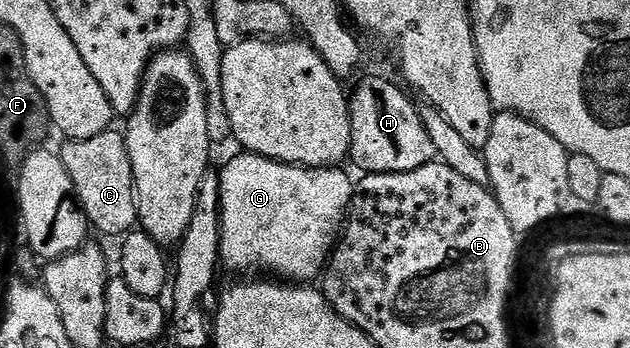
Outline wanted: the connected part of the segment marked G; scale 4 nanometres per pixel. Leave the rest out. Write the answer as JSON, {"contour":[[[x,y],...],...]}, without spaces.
{"contour":[[[239,151],[239,154],[228,163],[219,173],[221,187],[221,251],[219,259],[224,270],[232,269],[235,275],[251,275],[254,269],[260,269],[260,274],[274,275],[287,283],[311,283],[327,268],[327,262],[341,236],[341,230],[347,220],[347,210],[351,207],[351,197],[355,194],[353,177],[339,167],[324,167],[321,169],[307,169],[303,165],[287,165],[284,161],[275,161],[272,157],[262,157],[256,153]]]}

